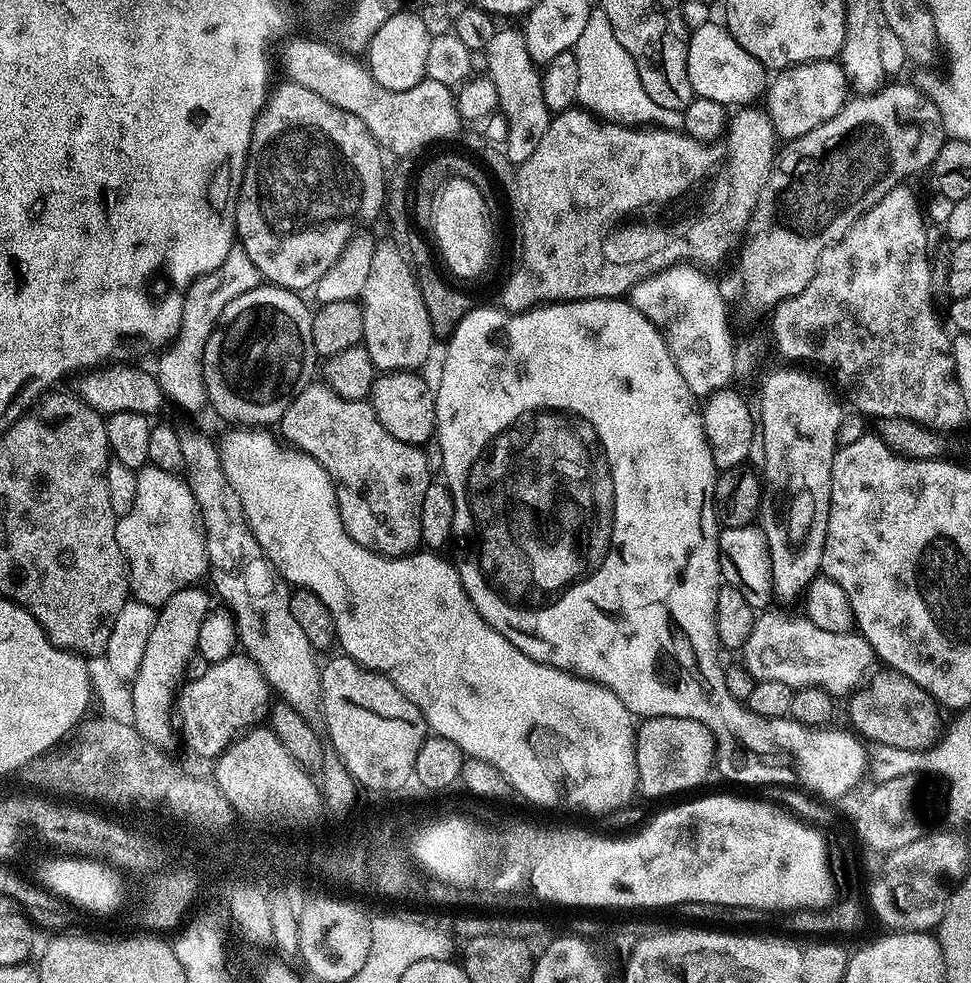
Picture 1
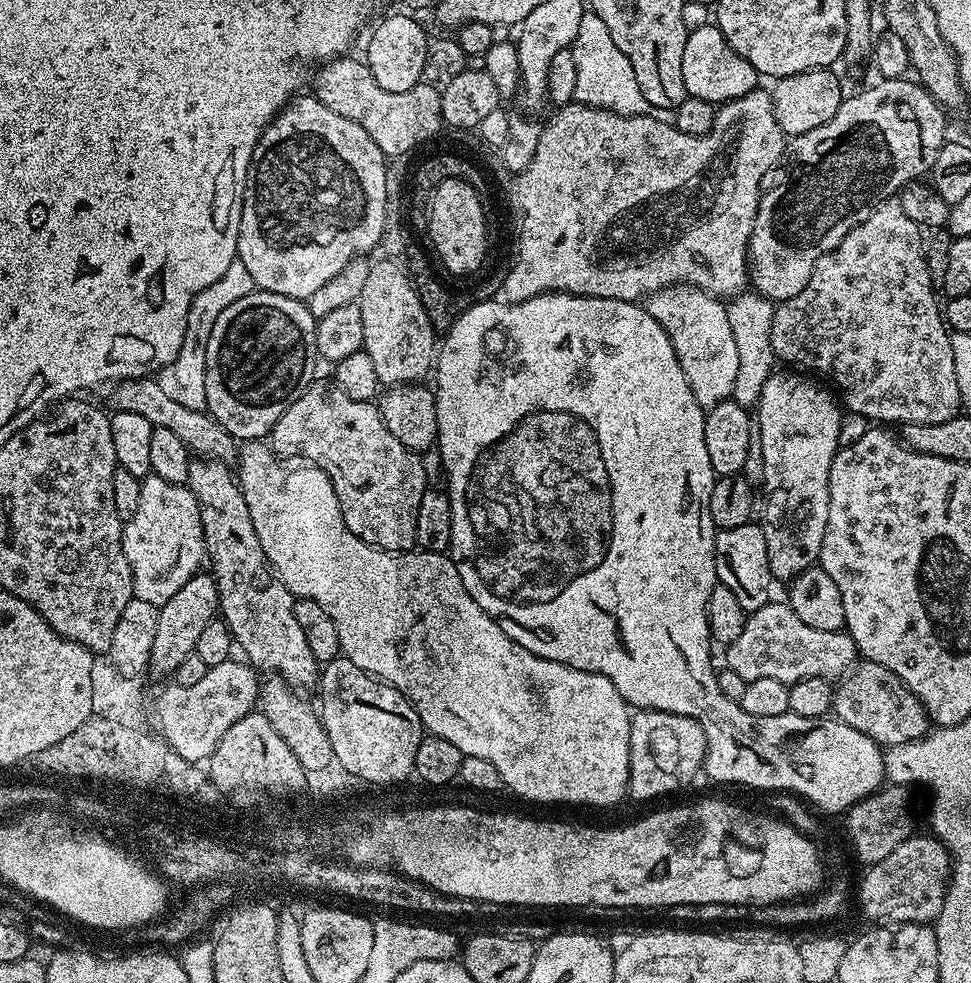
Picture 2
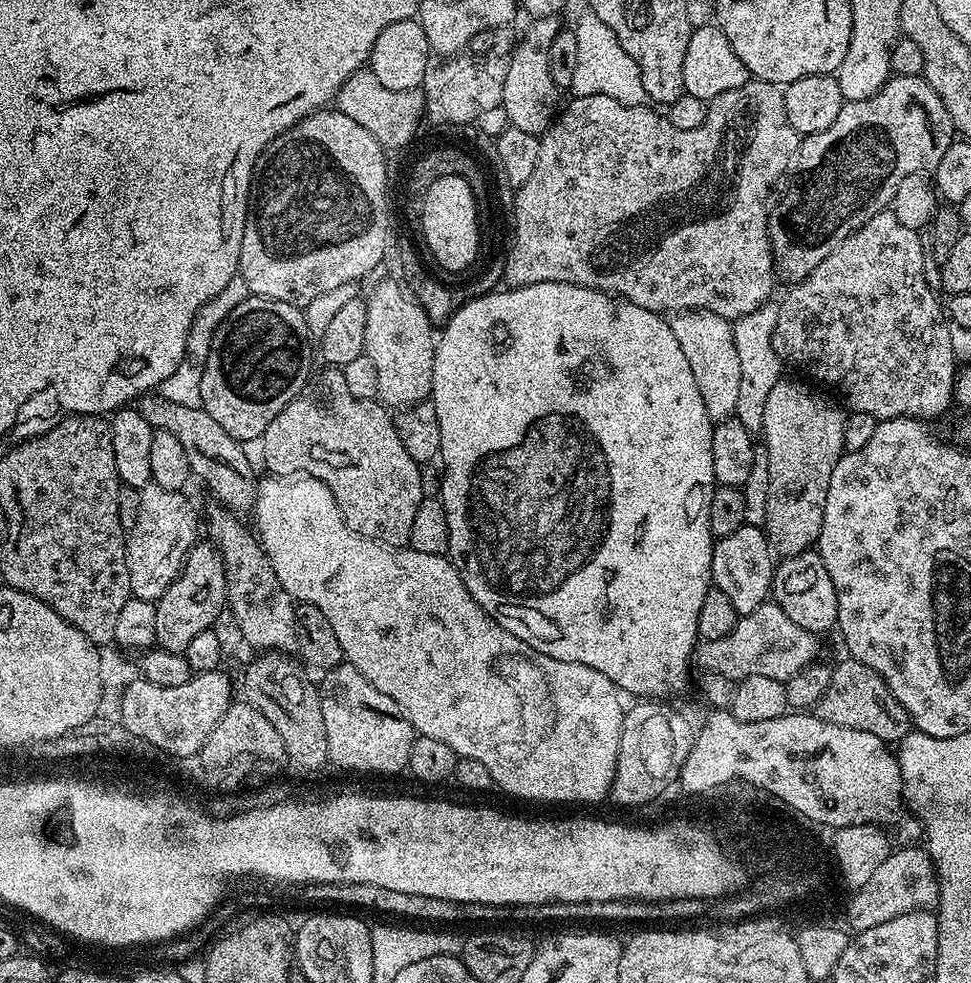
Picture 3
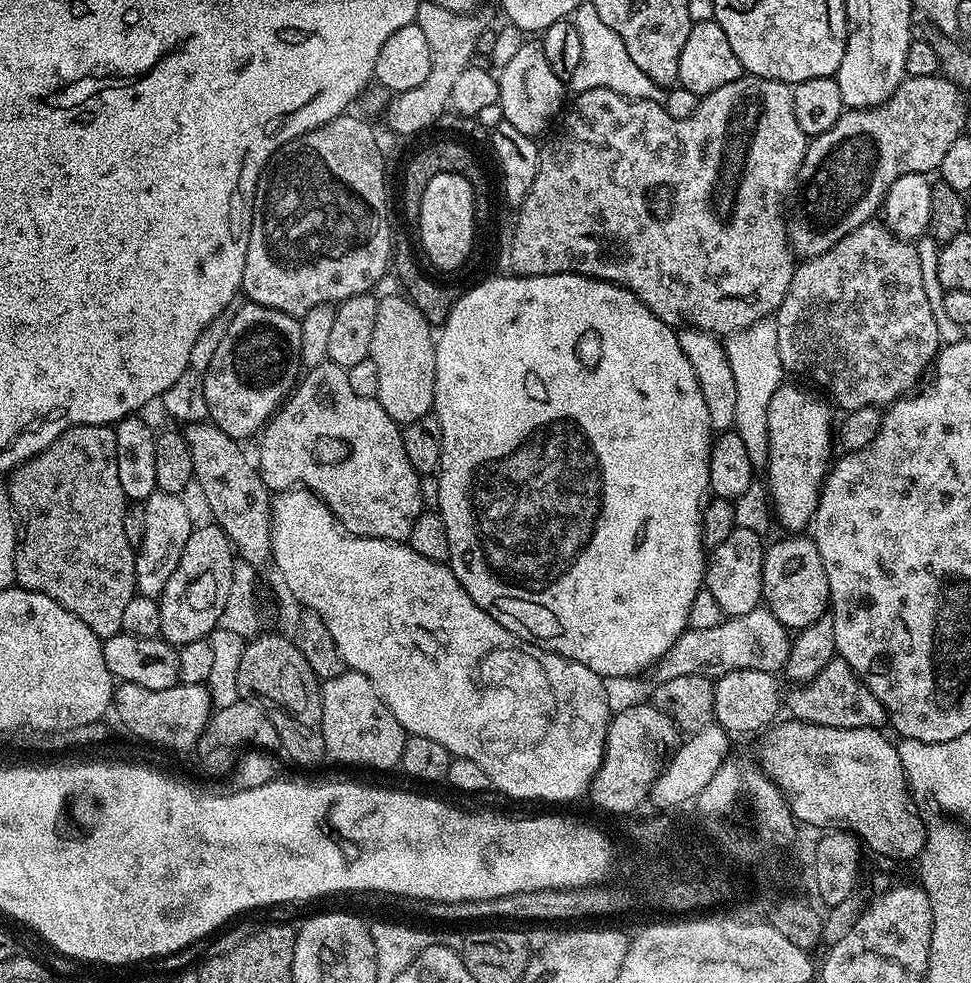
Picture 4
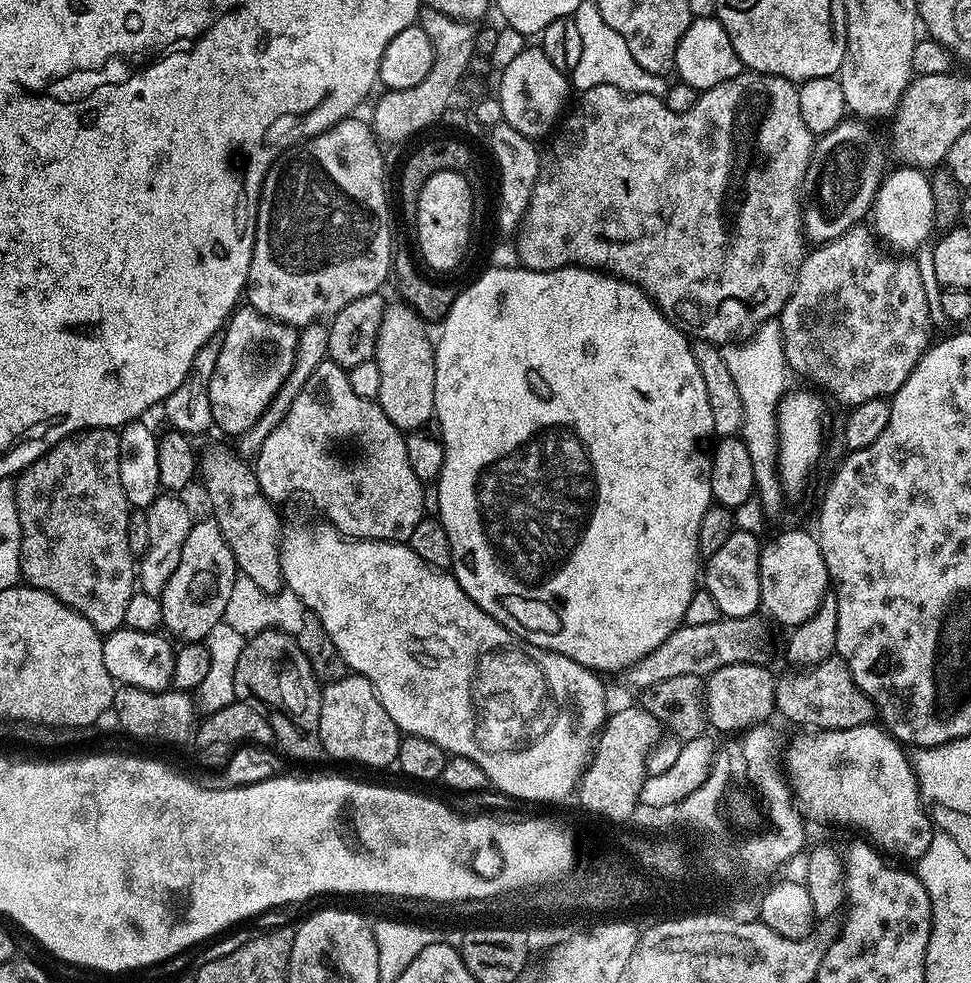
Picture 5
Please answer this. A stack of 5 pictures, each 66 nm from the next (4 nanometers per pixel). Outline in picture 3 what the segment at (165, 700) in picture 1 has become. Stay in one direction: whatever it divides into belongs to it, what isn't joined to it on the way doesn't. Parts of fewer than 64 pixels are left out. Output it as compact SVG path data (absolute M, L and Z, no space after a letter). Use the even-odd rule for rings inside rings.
M198 542L188 551L188 557L184 560L184 568L178 574L176 581L162 594L160 600L155 601L156 621L154 630L156 631L156 644L165 648L167 652L184 653L186 646L190 646L190 641L202 630L212 628L215 621L222 615L226 608L228 599L228 583L224 573L224 563L220 557L220 552L211 542Z

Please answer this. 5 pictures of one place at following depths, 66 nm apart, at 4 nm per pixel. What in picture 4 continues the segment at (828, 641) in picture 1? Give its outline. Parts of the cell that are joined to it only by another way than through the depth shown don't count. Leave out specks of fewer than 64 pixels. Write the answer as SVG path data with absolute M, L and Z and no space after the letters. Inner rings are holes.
M767 607L750 610L750 614L729 616L710 630L688 628L677 638L674 646L654 665L657 681L698 674L719 678L724 673L738 670L762 670L779 673L788 662L790 632Z

